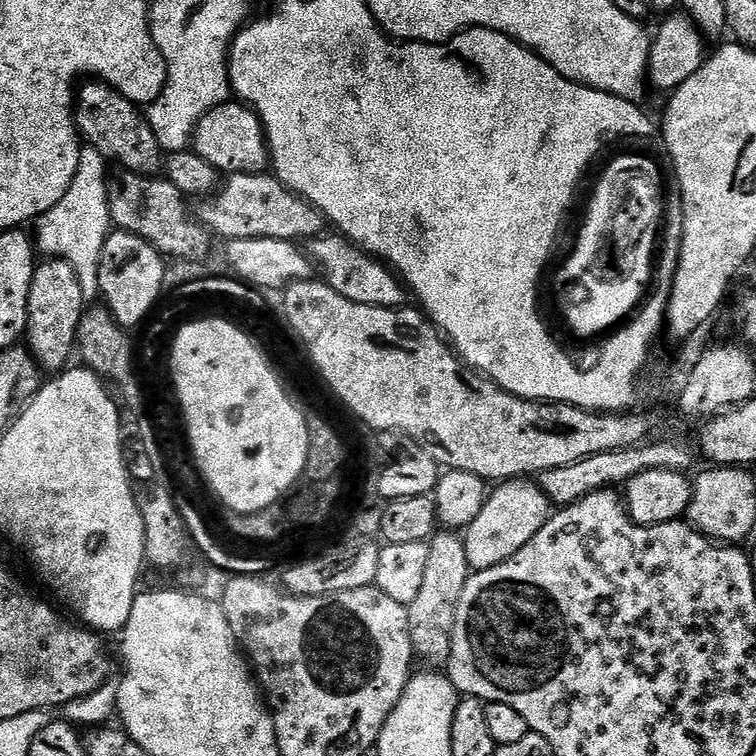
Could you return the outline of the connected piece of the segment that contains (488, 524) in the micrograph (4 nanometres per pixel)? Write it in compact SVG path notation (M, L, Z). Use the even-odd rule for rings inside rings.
M528 478L497 483L487 493L487 500L481 508L481 513L474 518L462 536L469 569L479 570L498 566L514 554L518 554L518 550L522 550L522 546L526 546L526 542L530 542L530 538L534 538L534 534L542 530L549 515L550 501L548 495L540 489L539 483Z

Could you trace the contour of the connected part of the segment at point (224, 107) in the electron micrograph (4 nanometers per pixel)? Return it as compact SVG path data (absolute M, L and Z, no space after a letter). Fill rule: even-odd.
M243 102L220 104L205 114L198 122L196 133L192 135L191 147L199 156L206 158L206 162L210 162L210 166L214 166L220 174L263 172L270 164L268 141L264 138L264 124L260 121L260 117Z

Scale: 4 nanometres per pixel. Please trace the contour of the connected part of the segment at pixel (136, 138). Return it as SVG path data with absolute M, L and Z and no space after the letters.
M90 80L85 84L81 92L79 89L74 108L81 137L105 158L120 162L125 171L157 175L164 164L164 151L143 109L103 81Z

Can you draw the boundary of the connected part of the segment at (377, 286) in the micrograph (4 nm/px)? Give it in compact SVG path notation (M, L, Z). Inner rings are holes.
M328 235L313 236L306 244L307 255L318 269L323 283L338 290L342 298L350 298L350 302L358 302L362 306L402 308L409 303L410 293L407 287L384 261L371 256L359 244L352 243L347 236Z

